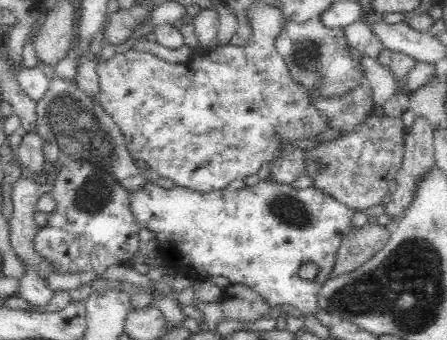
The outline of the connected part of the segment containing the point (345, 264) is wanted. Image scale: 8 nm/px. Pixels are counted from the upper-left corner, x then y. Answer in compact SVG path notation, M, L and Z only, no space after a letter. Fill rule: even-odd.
M366 223L360 228L352 227L342 239L342 244L337 250L336 260L334 260L334 266L332 266L326 281L360 268L384 248L389 234L390 227L380 226L377 223Z

